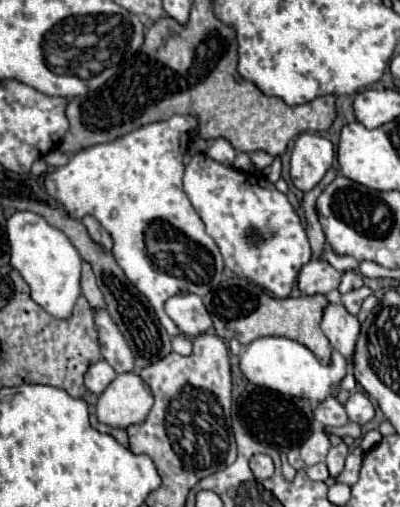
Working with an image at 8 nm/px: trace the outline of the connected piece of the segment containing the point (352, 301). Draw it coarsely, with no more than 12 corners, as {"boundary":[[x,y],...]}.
{"boundary":[[368,286],[340,294],[340,304],[358,314],[360,304],[372,290]]}

